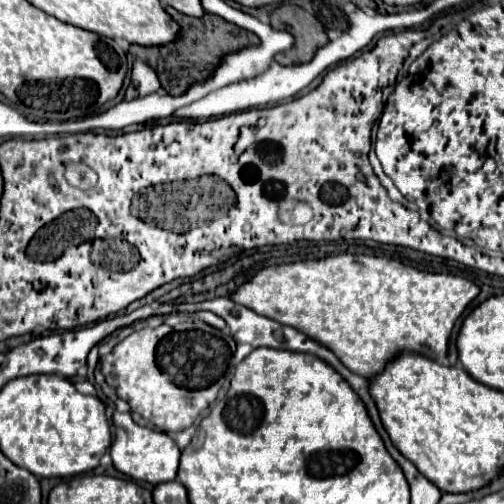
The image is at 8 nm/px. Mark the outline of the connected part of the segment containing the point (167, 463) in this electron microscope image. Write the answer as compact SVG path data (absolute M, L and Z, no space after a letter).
M114 411L112 423L116 427L116 437L110 445L110 457L114 467L128 475L134 481L146 481L146 483L164 483L164 481L174 481L178 473L178 461L180 461L180 449L176 443L158 431L144 429L136 425L130 417L130 413L120 413Z

